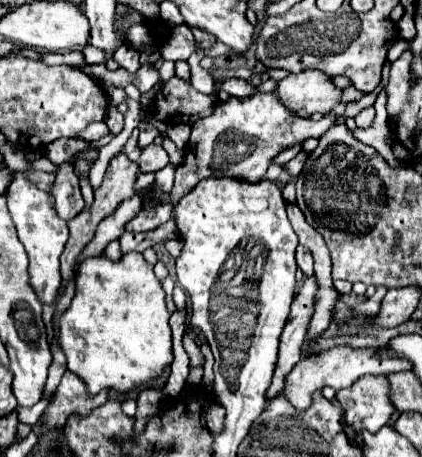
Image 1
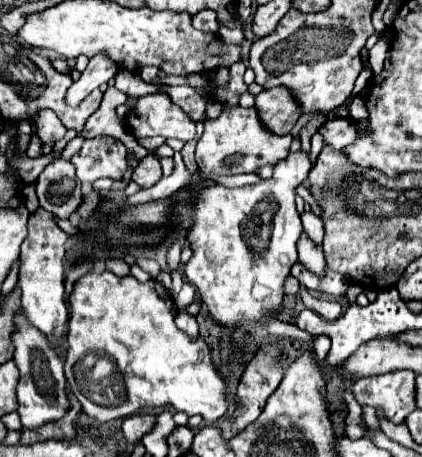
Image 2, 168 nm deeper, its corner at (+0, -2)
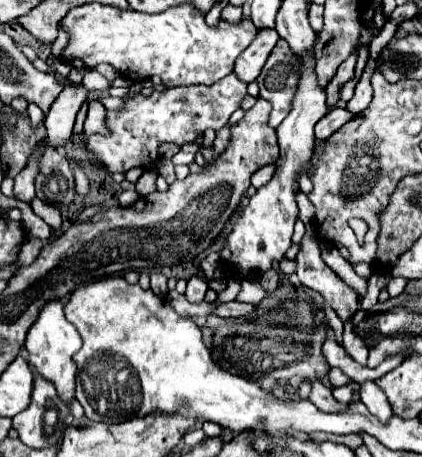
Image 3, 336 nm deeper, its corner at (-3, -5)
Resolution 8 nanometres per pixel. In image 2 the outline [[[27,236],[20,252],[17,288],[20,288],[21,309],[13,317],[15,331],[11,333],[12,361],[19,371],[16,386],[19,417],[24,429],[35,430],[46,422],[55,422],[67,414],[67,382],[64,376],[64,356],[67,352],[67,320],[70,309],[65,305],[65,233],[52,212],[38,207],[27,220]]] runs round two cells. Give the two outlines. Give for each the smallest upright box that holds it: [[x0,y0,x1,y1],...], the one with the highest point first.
[[17,207,70,357],[11,308,70,430]]

